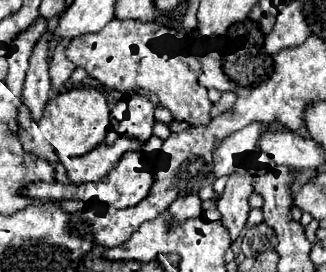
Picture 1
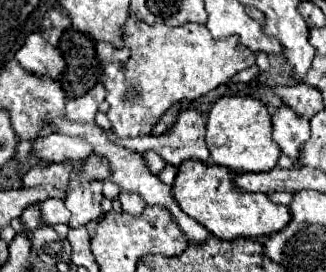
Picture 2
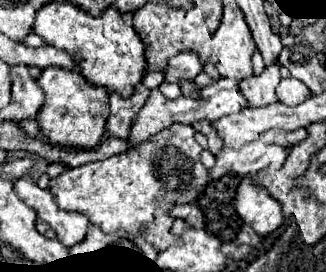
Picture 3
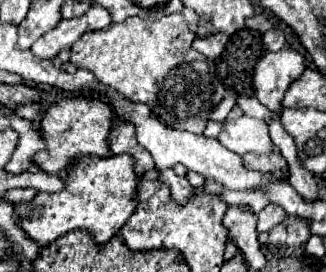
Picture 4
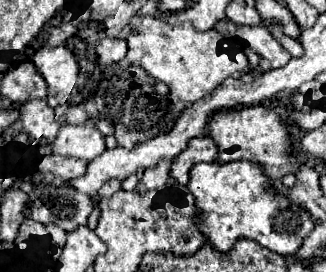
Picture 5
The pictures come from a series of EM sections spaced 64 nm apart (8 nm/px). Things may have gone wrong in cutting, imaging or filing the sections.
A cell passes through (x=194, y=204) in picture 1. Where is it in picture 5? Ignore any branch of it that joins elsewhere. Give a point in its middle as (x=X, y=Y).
(x=152, y=180)

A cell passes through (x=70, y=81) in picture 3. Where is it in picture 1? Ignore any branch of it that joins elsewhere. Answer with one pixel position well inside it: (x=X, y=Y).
(x=73, y=123)

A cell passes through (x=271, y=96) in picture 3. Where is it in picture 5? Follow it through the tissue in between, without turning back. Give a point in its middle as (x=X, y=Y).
(x=81, y=246)

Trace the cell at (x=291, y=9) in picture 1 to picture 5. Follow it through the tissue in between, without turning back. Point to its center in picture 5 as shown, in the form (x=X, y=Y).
(x=55, y=64)

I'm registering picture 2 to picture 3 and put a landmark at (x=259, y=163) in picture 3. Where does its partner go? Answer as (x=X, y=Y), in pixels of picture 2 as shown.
(x=51, y=111)

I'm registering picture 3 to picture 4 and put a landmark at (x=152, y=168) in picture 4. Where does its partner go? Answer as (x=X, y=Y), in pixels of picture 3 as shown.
(x=148, y=87)

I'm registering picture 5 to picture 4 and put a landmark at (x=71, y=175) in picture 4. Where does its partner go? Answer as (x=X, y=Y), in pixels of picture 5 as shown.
(x=247, y=184)

